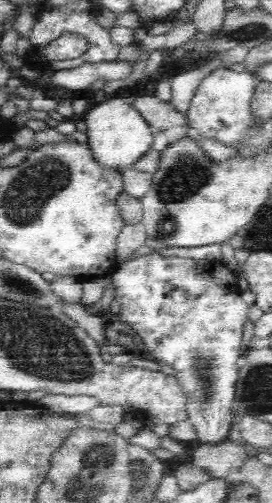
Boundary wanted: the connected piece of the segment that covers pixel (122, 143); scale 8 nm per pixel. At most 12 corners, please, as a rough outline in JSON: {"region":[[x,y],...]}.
{"region":[[125,99],[85,112],[87,144],[122,172],[150,151],[153,132]]}

